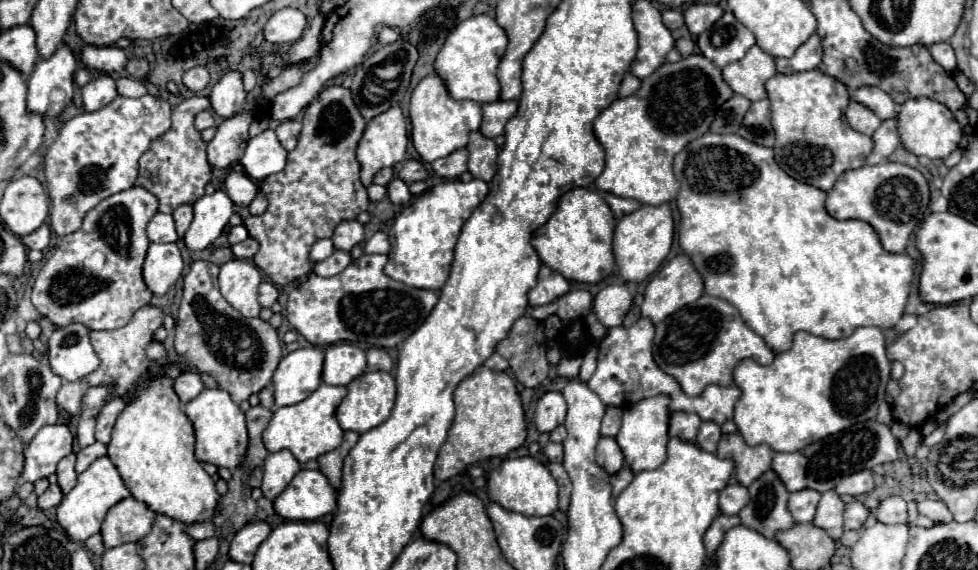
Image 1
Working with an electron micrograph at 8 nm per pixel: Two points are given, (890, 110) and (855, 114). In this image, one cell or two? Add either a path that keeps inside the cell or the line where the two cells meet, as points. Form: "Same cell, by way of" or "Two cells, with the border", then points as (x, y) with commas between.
Two cells, with the border (851, 100), (860, 102), (862, 105), (866, 105), (868, 109), (871, 109), (882, 120)

